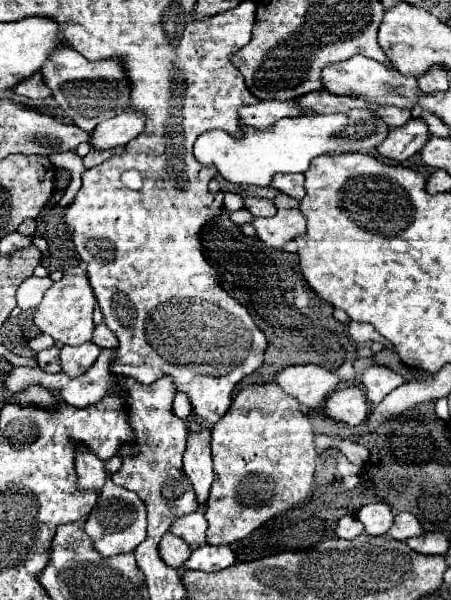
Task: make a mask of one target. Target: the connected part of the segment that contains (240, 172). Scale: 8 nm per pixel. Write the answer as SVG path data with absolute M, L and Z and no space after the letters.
M350 110L338 114L302 114L296 118L282 118L270 128L242 126L242 138L226 130L208 130L194 142L194 156L202 166L216 168L218 174L232 184L270 186L276 174L306 172L310 162L322 154L360 152L370 154L386 134L388 126L374 112Z

